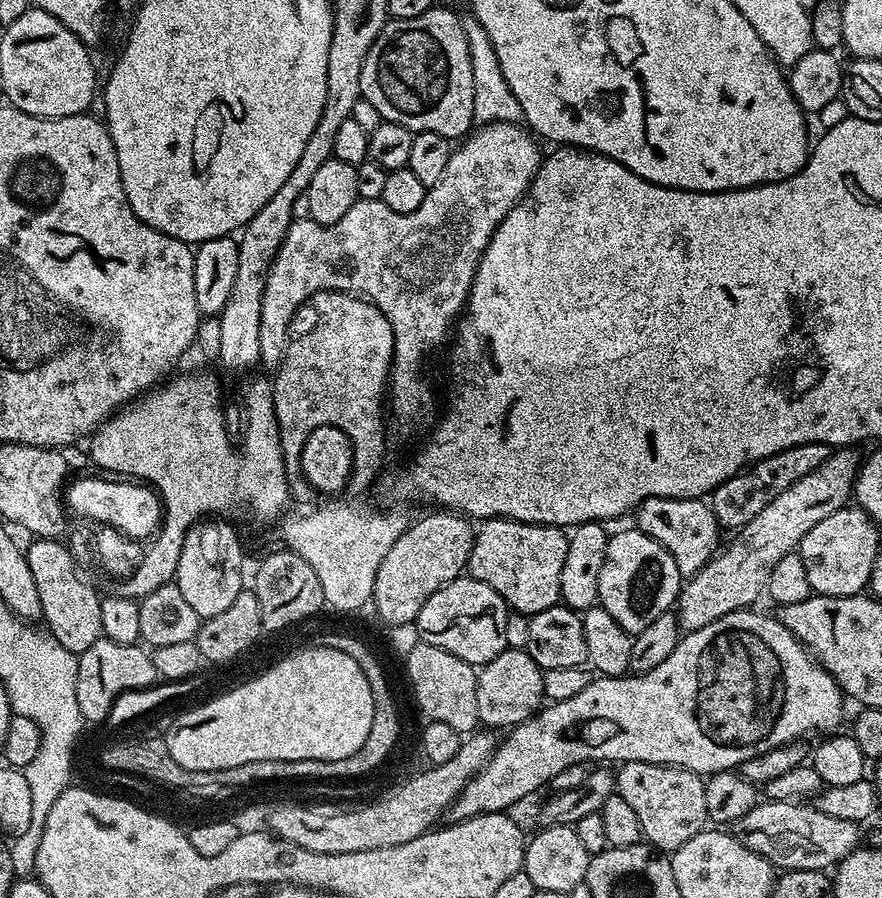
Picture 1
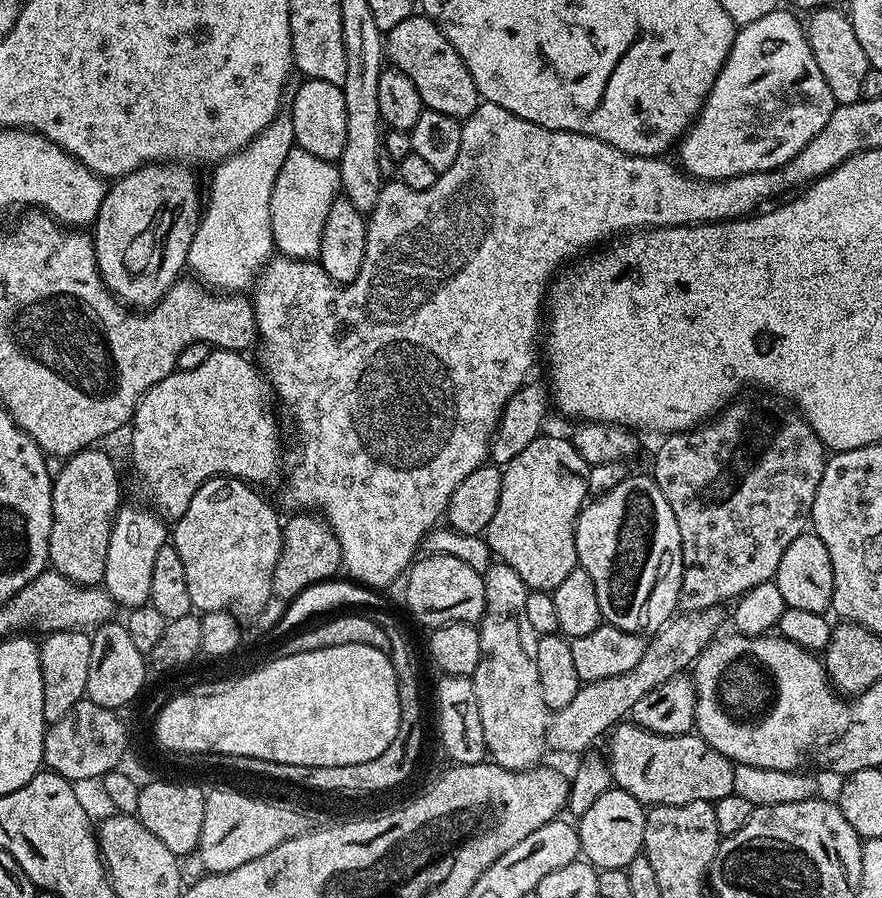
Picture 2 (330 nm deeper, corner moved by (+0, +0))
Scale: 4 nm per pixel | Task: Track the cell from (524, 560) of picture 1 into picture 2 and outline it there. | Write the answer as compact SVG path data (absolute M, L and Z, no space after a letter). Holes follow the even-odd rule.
M547 434L536 436L522 454L503 465L502 494L486 539L493 557L510 566L531 591L551 592L578 566L576 519L590 496L589 467L571 439Z

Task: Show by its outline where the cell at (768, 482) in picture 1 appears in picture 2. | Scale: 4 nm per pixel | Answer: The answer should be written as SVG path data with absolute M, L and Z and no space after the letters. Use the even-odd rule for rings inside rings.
M744 394L727 405L711 422L689 428L687 432L665 435L661 440L664 441L661 442L660 449L656 452L656 461L652 464L650 475L662 490L666 502L670 502L670 510L674 510L674 522L678 522L678 534L682 542L682 558L684 559L679 611L681 613L701 612L707 608L718 608L727 605L727 600L735 601L759 583L771 581L778 570L778 562L782 562L782 554L786 554L786 546L790 546L790 542L794 542L794 538L801 536L809 527L814 494L818 494L818 482L822 482L826 449L814 434L808 421L799 411L793 410L783 399L775 395Z

